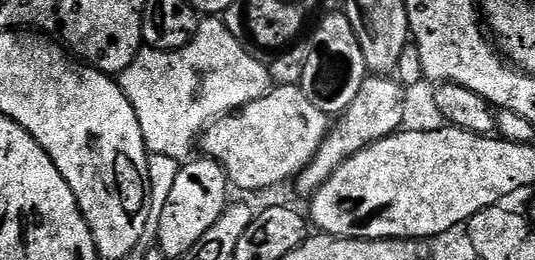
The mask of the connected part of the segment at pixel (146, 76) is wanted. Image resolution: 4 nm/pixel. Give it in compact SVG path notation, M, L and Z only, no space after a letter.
M222 18L203 19L198 25L197 34L184 47L177 48L174 52L143 47L132 62L132 66L128 66L117 77L117 82L124 90L128 102L132 102L132 110L136 110L147 153L164 154L180 162L191 155L189 152L193 148L195 151L196 141L213 120L219 116L227 116L229 112L238 111L248 102L256 102L256 98L264 98L272 87L269 67L265 63L261 64L234 37L233 30L222 21Z

